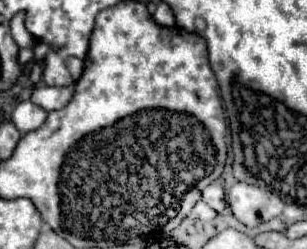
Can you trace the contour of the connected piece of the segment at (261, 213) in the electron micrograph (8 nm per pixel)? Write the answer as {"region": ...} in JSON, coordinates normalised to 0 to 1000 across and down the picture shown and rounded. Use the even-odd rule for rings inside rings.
{"region":[[[772,727],[746,759],[739,807],[746,807],[759,863],[805,912],[850,904],[850,896],[915,863],[922,831],[928,831],[928,807],[909,799],[909,783],[824,751],[792,727]]]}

